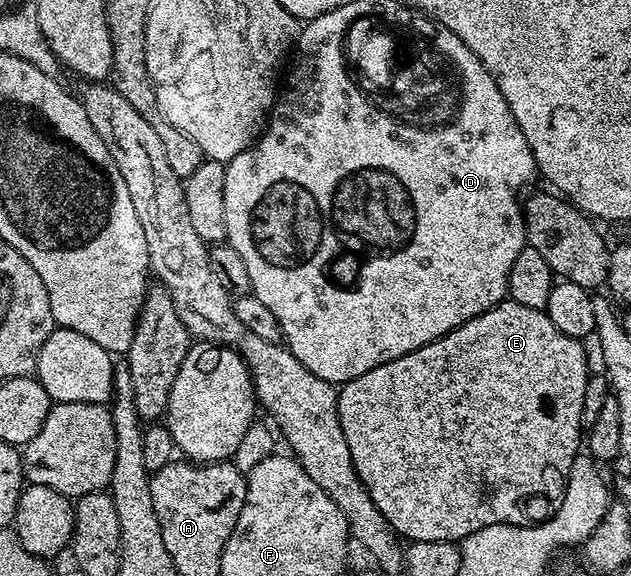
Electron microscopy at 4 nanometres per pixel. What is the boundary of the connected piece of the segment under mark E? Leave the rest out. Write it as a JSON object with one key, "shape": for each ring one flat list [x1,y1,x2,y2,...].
{"shape":[[505,301,466,321,461,327,455,327,442,338,408,351,402,357,386,365,378,365,378,369,370,369,370,373,362,373,362,377,354,377,354,381,343,384,338,391,338,417,342,421,342,433,346,433,346,445,350,445,350,457,354,457,354,469,358,469,362,485,366,485,370,497,374,497,374,505,378,505,382,517,386,517,397,536,413,543,442,541,459,544,466,537,478,533,478,529,486,529,490,525,509,523,515,527,527,527,552,518,562,505,568,474,572,472,576,456,582,451,583,398,589,376,581,340,558,333,547,310]]}

